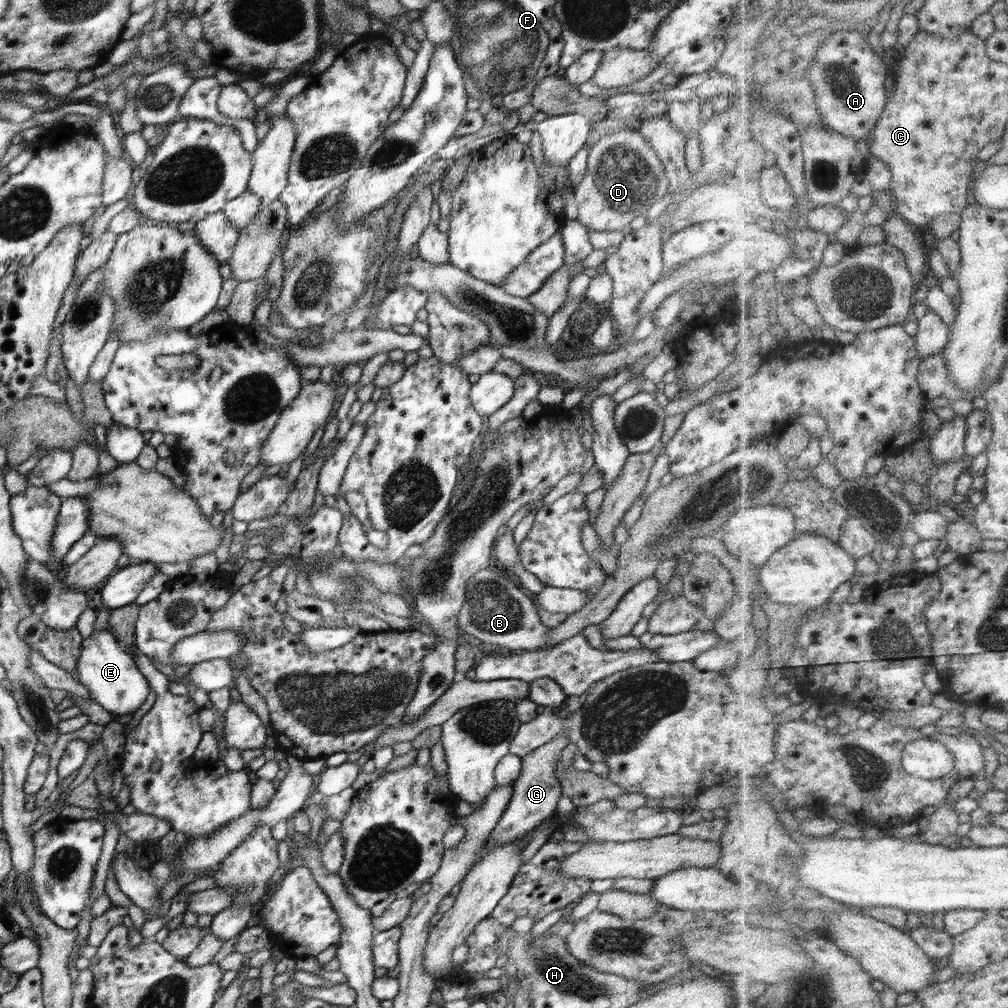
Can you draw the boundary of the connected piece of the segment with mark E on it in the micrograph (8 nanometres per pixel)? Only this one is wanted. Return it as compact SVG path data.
M93 630L90 637L81 640L76 672L77 679L89 688L89 698L112 714L114 720L124 714L138 716L151 702L148 695L150 685L136 666L135 657L118 642L110 630Z

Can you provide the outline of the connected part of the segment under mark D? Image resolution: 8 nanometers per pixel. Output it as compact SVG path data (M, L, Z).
M638 130L619 131L611 135L605 135L589 148L587 159L587 171L584 178L572 189L574 200L578 204L577 219L589 230L596 232L621 231L636 218L648 213L648 210L660 199L667 197L668 177L664 175L662 161L650 148L644 137Z

